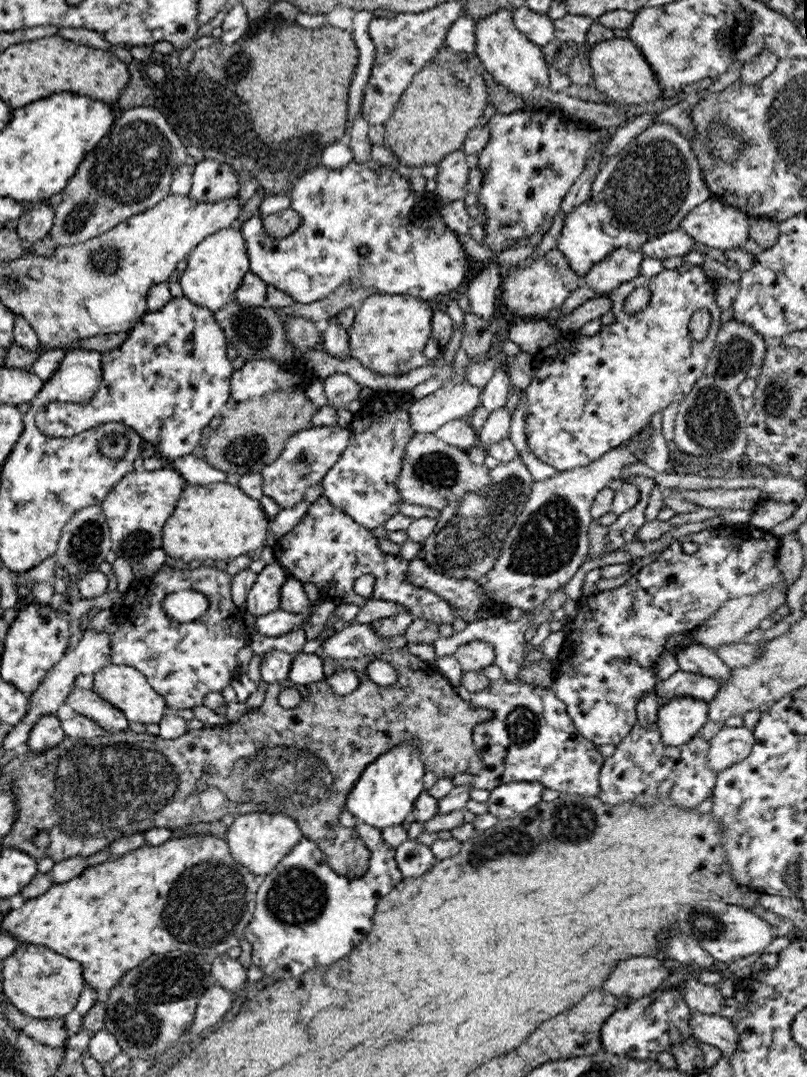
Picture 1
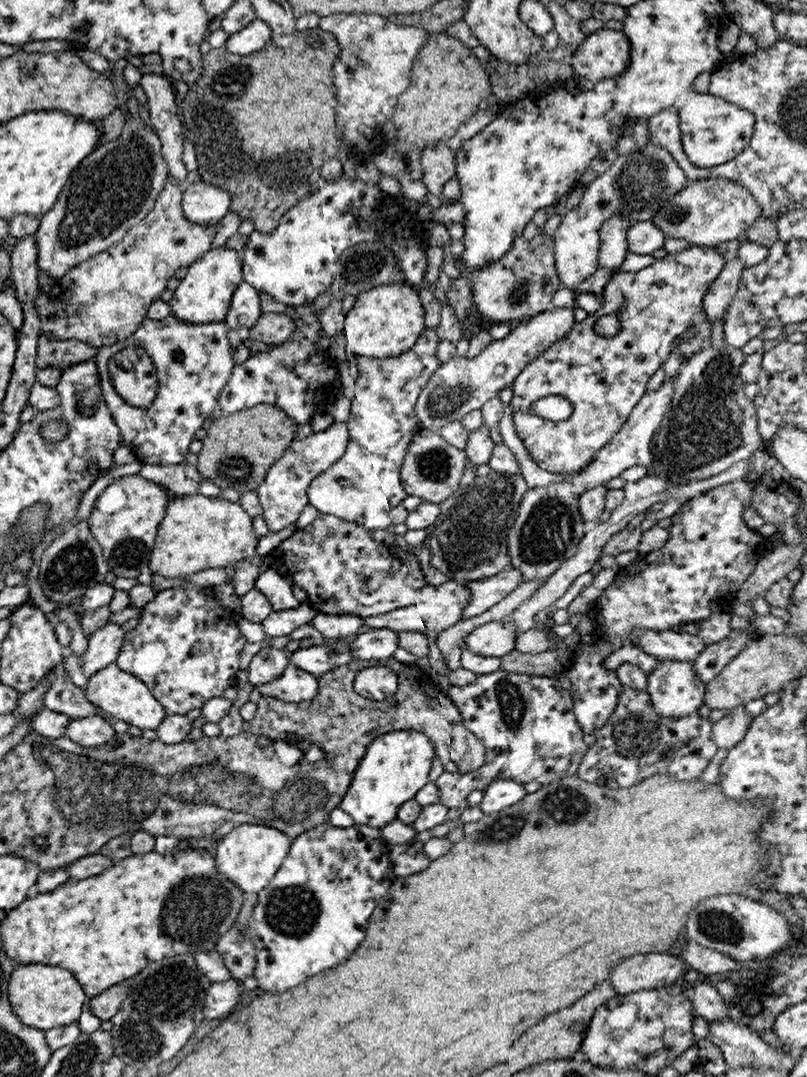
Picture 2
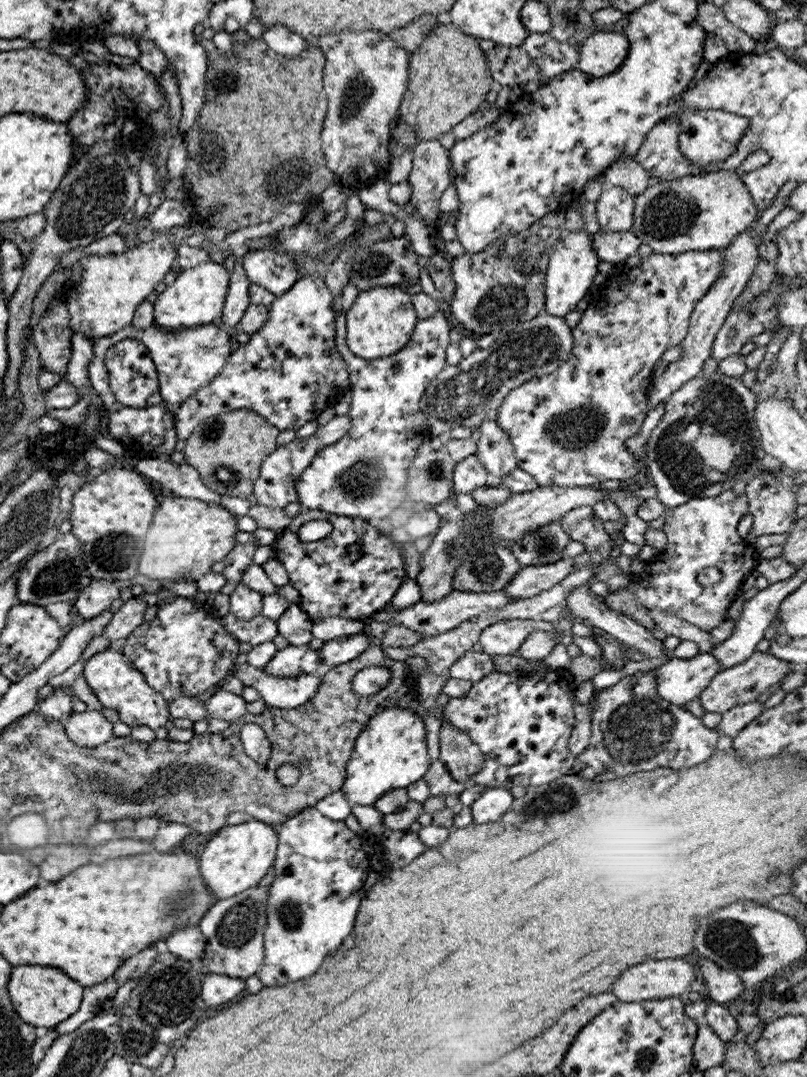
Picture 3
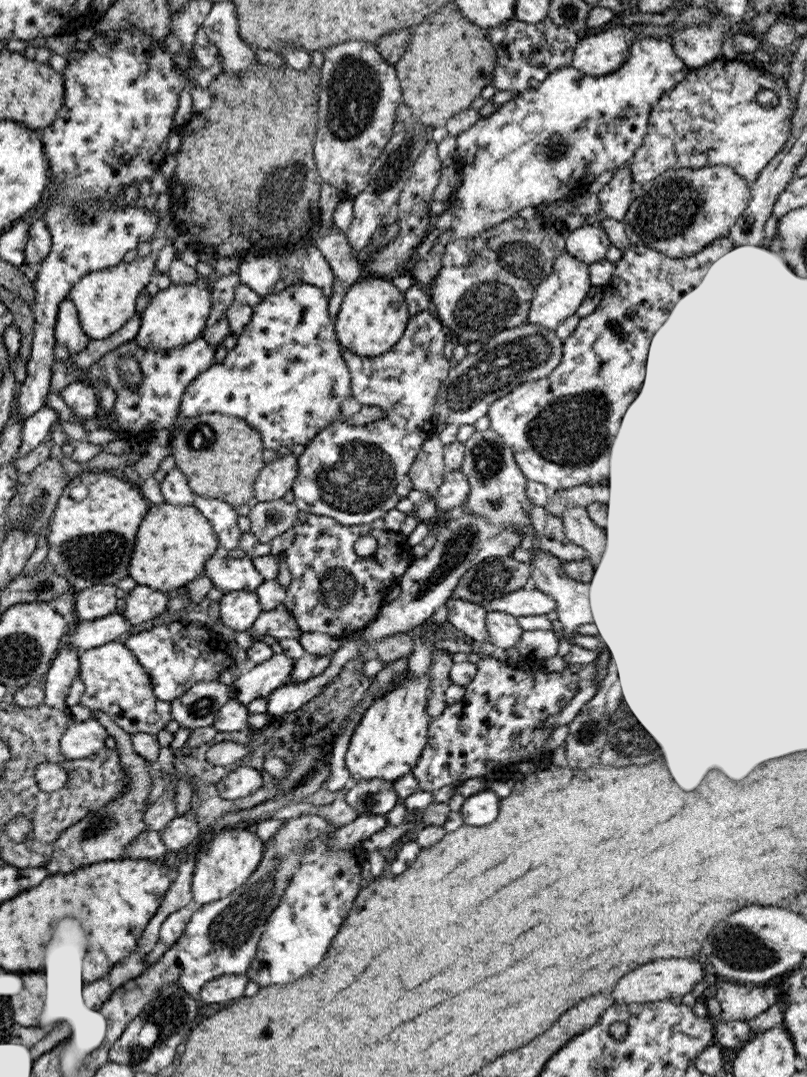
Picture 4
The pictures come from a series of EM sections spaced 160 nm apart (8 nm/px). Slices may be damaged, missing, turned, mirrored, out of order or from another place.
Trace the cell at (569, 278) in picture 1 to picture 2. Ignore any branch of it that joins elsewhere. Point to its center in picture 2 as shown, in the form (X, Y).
(521, 285)

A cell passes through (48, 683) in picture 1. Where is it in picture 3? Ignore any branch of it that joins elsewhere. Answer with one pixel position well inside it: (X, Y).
(126, 617)

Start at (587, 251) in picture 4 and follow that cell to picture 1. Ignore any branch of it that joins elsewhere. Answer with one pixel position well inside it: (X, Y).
(675, 243)

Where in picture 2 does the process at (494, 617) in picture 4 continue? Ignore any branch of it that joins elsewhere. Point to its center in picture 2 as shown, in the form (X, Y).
(497, 639)

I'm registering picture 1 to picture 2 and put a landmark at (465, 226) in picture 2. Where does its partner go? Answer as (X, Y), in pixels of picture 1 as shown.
(466, 232)

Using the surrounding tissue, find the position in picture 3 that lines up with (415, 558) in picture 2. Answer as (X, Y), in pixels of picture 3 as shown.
(416, 564)

